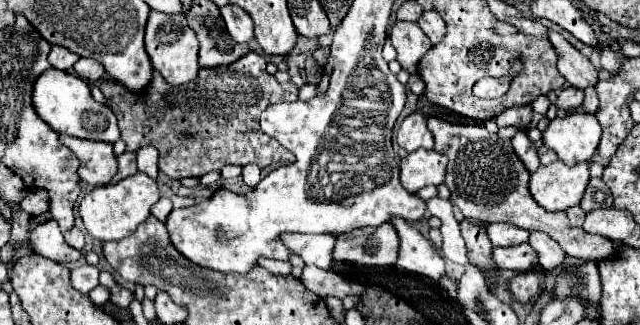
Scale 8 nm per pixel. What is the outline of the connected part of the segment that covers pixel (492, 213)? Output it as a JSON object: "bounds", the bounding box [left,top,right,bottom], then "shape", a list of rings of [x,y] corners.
{"bounds":[427,117,615,261],"shape":[[[437,117],[427,119],[429,131],[435,137],[435,149],[449,157],[445,185],[451,191],[451,203],[469,219],[483,223],[507,221],[527,231],[547,231],[561,249],[581,261],[601,261],[615,253],[615,245],[601,237],[573,227],[565,211],[545,211],[529,195],[529,171],[517,157],[509,139],[501,139],[497,133],[489,133],[483,125],[455,125]]]}

